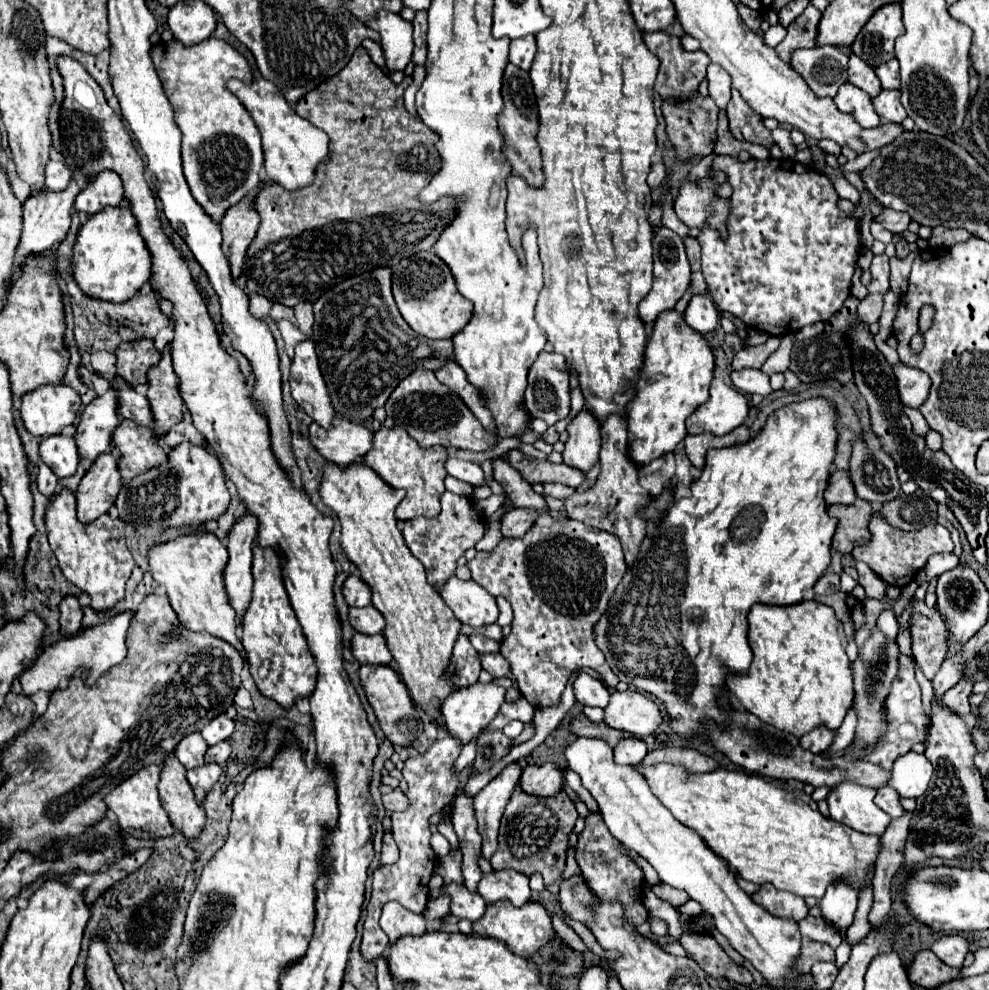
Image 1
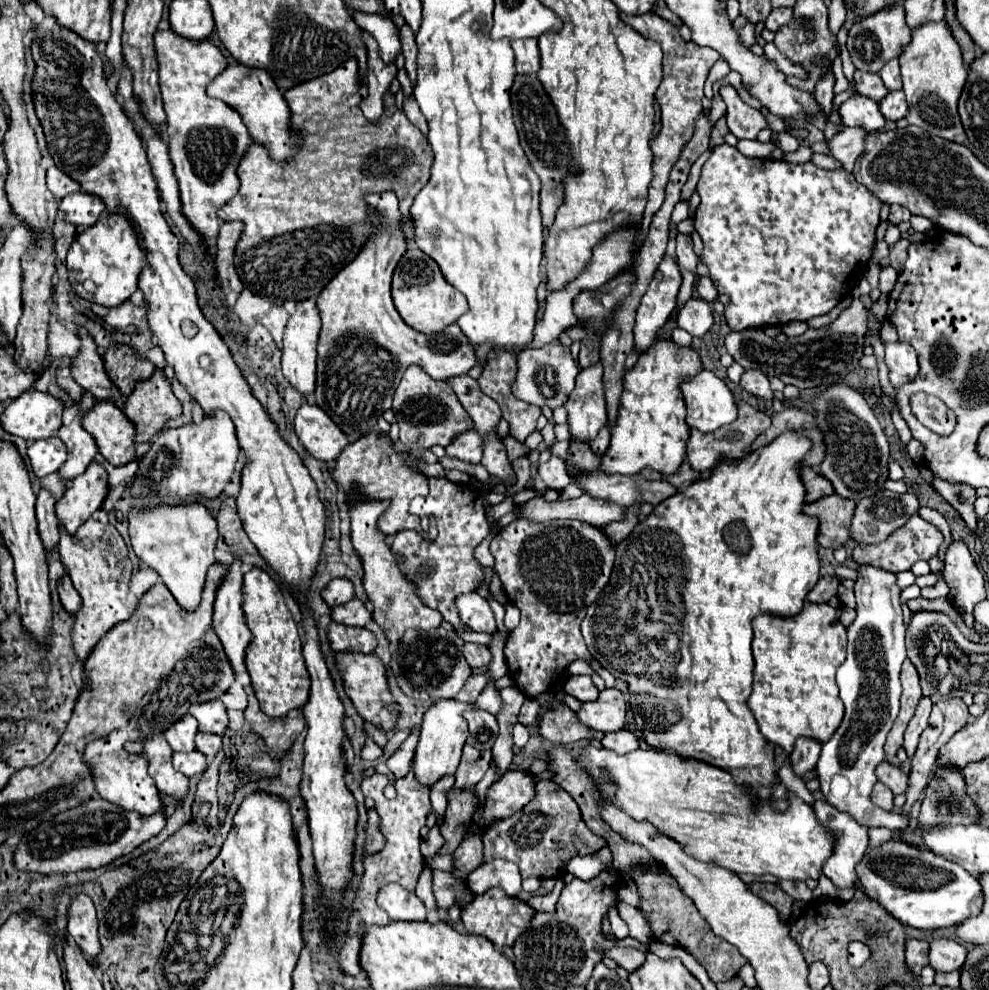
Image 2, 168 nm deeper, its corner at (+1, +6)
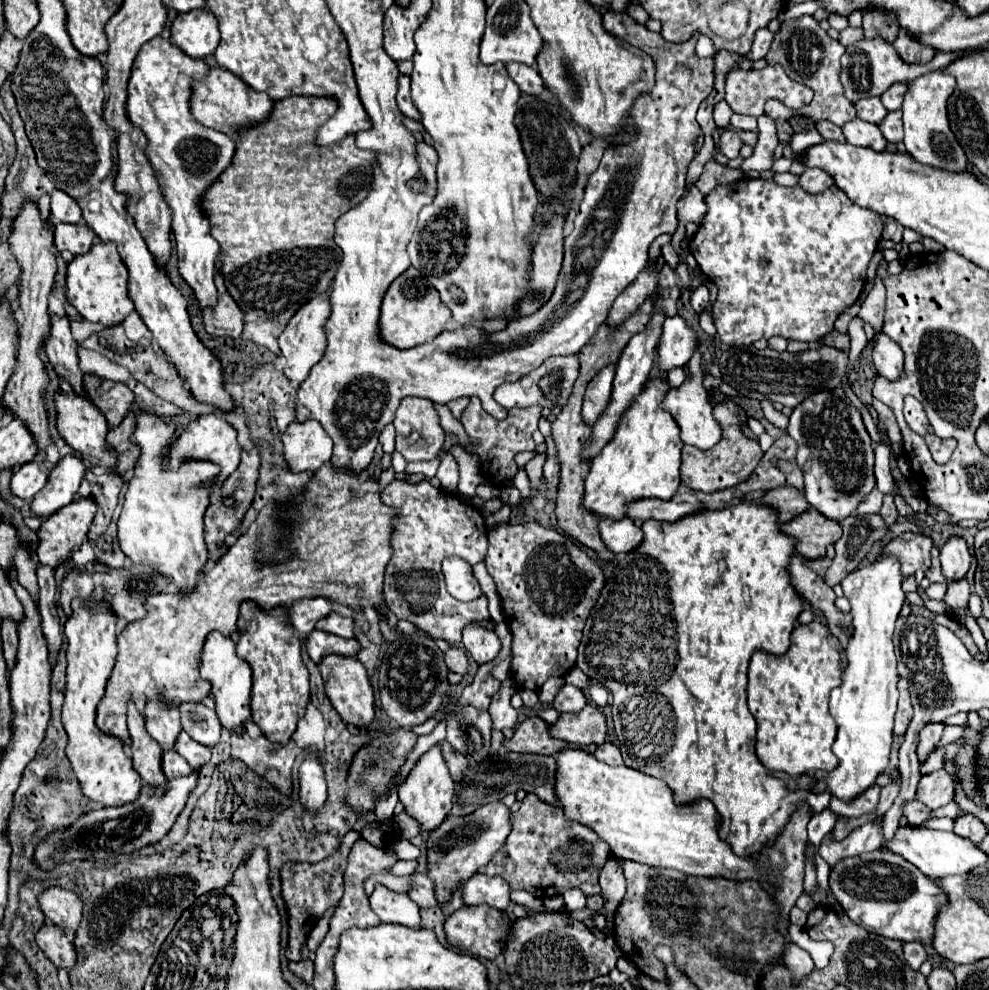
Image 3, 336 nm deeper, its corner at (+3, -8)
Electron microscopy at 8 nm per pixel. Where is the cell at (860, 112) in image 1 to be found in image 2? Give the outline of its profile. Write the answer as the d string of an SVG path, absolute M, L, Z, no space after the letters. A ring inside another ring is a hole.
M861 94L845 100L839 108L839 114L843 124L851 128L865 128L867 132L877 132L885 126L885 118L879 112L879 106L871 98L865 98Z

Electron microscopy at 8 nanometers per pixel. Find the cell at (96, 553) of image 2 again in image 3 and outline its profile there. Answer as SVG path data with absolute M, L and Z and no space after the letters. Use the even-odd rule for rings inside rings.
M73 600L73 616L65 622L67 638L67 686L63 704L63 726L69 736L65 748L71 768L81 782L85 796L95 804L123 806L137 800L143 788L139 772L133 768L131 758L125 754L121 740L101 734L95 726L95 710L105 694L105 682L113 670L117 656L117 616L107 600Z

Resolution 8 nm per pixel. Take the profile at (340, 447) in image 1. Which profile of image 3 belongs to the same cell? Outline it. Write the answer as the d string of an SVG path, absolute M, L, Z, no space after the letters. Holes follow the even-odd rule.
M317 420L293 422L281 436L293 472L315 472L333 456L333 442Z

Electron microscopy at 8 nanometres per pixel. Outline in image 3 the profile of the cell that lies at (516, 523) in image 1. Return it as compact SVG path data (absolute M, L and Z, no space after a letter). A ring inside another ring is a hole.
M603 518L599 520L599 534L603 544L613 554L629 552L631 548L637 548L637 544L641 544L641 528L635 526L631 518L621 518L621 520Z

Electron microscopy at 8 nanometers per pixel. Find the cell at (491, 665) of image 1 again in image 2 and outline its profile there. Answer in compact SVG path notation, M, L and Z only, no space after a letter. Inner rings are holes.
M463 644L461 652L463 652L463 656L471 668L481 668L481 666L487 666L491 662L491 654L489 654L487 646Z

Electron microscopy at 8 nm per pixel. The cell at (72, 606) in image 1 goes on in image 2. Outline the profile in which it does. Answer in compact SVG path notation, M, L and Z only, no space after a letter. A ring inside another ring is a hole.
M67 574L61 578L61 586L57 590L59 590L59 598L61 598L63 608L69 614L75 614L77 612L77 608L75 608L75 588L73 588L73 584L71 584L71 580L69 580Z

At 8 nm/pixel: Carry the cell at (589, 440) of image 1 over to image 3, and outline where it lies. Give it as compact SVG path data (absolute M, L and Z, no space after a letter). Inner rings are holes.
M609 364L601 368L601 372L597 372L597 376L587 386L581 416L583 416L583 422L587 422L589 426L593 426L609 406L613 376L615 376L615 364Z

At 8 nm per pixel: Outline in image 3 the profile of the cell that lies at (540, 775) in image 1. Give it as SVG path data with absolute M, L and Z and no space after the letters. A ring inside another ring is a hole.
M489 802L469 816L447 818L439 828L433 830L431 838L427 840L429 878L437 882L437 900L441 904L449 900L451 892L461 882L469 880L481 866L485 866L493 858L493 854L509 836L511 828L511 810L503 802Z

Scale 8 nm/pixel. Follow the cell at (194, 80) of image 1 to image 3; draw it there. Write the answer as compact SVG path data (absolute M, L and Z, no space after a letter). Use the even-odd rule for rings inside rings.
M161 36L149 40L133 64L133 74L129 80L129 120L139 126L149 140L149 160L159 172L161 190L165 200L173 210L173 236L179 256L179 272L185 282L195 290L201 308L211 306L217 298L213 284L213 262L219 256L219 242L209 234L209 216L205 214L203 194L213 186L213 182L225 172L235 156L235 140L223 132L203 126L191 114L193 82L205 80L209 66L205 60L193 60L185 56L179 48L173 48L169 40Z

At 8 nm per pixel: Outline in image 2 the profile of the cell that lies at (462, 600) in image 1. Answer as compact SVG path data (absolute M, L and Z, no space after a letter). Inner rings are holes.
M477 592L463 594L457 598L457 608L461 614L461 620L473 630L473 632L485 632L493 634L495 628L495 618L489 602L481 598Z

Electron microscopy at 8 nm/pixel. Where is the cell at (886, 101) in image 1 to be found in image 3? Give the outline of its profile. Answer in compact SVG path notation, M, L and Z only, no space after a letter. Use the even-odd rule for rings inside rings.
M895 110L895 112L889 112L885 116L885 120L879 124L883 136L889 140L889 142L901 142L903 140L903 122L901 122L901 110Z

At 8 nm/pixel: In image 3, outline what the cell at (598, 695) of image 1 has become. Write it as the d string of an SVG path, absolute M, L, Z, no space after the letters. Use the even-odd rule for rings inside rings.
M563 684L553 700L553 708L559 712L581 712L587 706L587 696L581 688Z

